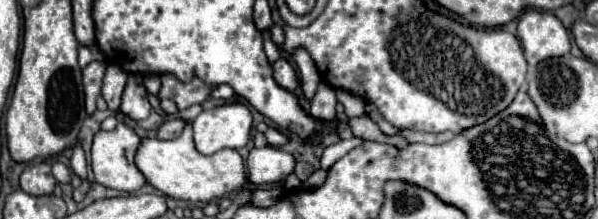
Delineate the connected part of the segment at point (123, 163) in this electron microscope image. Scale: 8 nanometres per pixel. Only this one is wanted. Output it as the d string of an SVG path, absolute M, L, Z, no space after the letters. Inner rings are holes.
M118 122L118 126L110 132L98 130L92 140L92 172L94 180L106 188L118 190L118 192L136 192L146 184L146 178L140 174L140 170L134 166L134 150L138 148L140 138L130 130L124 122Z

